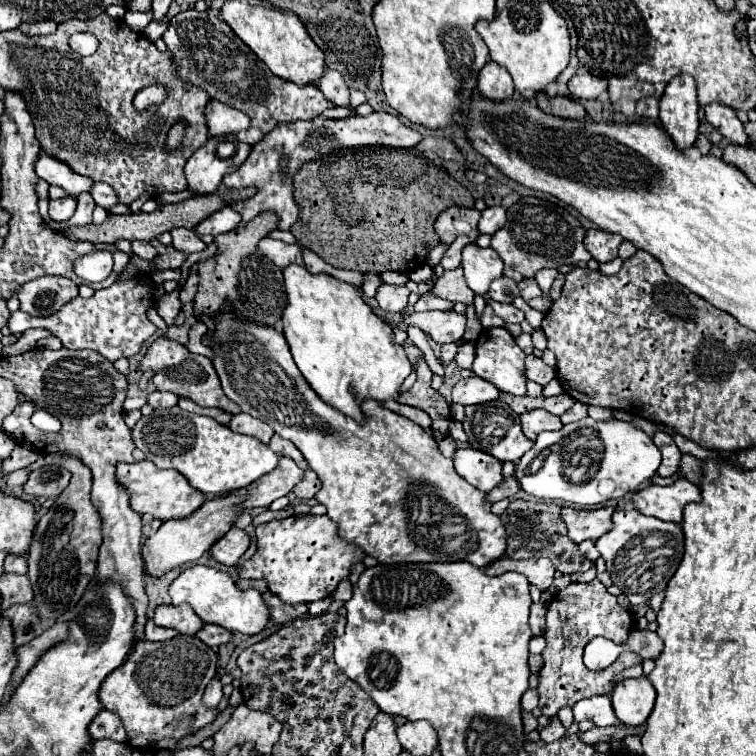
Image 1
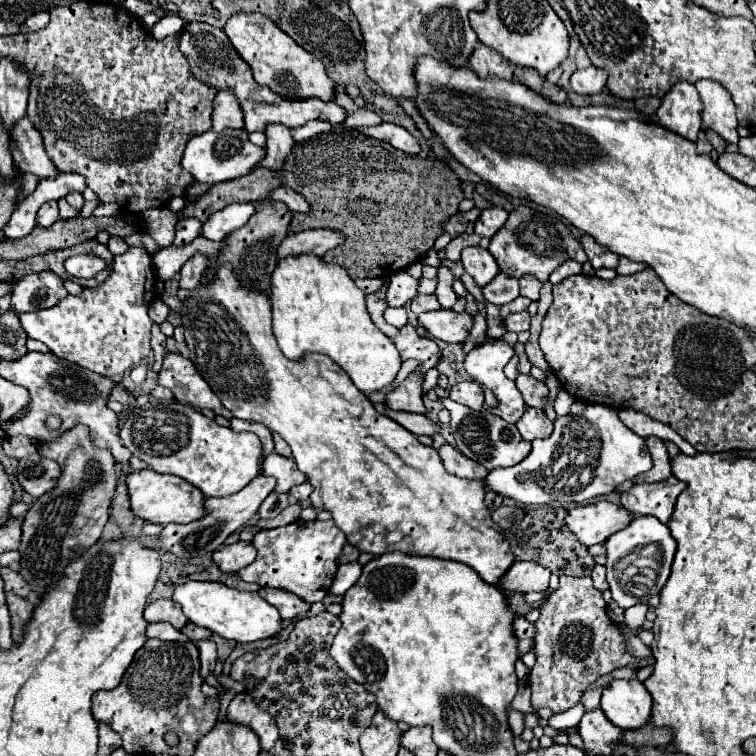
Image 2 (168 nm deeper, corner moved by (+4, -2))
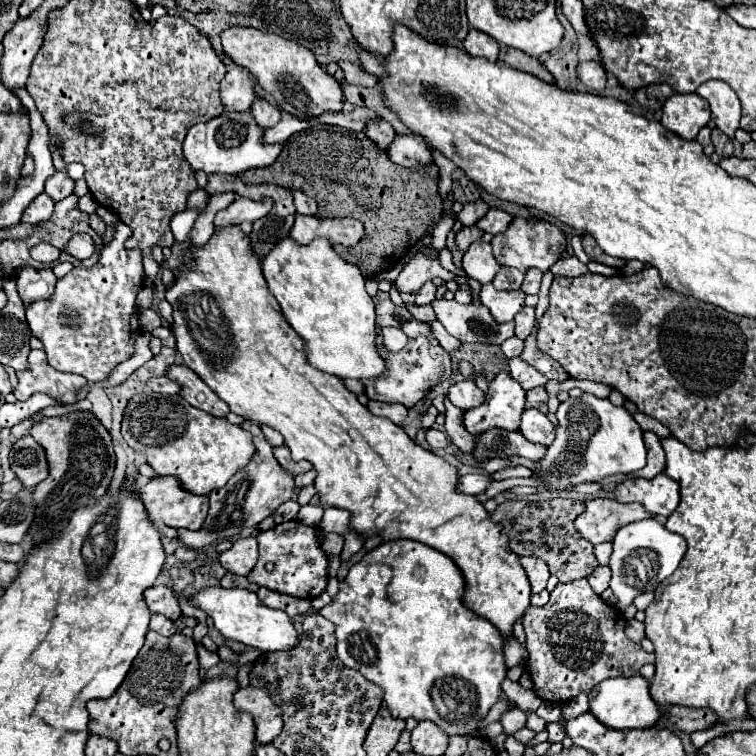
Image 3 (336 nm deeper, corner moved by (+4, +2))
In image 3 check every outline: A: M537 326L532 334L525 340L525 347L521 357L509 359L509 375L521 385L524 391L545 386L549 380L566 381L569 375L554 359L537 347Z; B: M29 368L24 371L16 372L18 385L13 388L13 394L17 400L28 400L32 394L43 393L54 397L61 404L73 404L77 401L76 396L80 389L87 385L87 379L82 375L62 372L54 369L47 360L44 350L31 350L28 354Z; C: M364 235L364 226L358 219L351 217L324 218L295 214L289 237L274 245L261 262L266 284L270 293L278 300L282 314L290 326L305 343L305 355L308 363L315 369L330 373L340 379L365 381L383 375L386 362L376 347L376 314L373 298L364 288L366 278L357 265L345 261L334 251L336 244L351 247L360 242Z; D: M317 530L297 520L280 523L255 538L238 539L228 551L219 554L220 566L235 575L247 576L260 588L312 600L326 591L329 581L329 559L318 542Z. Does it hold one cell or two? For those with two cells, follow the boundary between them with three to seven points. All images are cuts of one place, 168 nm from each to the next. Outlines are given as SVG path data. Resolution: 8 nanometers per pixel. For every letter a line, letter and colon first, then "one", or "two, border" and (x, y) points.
A: two, border (521, 357), (525, 362), (541, 372), (548, 380)
B: one
C: two, border (289, 236), (301, 244), (306, 244), (317, 237), (324, 237), (333, 245)
D: two, border (255, 538), (258, 549), (257, 561), (247, 575)

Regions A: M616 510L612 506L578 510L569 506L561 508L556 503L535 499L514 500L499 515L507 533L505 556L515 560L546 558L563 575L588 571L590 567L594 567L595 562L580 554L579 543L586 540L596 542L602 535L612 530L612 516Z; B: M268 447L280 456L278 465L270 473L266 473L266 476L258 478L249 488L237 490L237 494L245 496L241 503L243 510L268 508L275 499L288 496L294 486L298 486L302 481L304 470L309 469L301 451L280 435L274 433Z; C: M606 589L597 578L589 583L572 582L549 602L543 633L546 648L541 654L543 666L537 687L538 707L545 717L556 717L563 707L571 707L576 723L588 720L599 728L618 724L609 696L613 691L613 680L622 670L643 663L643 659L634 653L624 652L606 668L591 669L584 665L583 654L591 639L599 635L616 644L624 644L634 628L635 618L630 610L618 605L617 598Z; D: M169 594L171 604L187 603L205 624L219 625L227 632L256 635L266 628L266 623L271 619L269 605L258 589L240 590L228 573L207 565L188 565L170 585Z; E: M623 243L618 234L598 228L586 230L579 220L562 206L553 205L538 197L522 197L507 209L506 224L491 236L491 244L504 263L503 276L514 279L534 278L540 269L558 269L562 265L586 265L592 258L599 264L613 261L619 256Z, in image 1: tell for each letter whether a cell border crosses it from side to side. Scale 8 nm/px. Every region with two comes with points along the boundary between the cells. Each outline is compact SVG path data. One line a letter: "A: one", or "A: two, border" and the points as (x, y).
A: two, border (561, 508), (560, 515), (565, 525), (567, 536), (578, 544)
B: two, border (280, 456), (289, 456), (303, 470)
C: two, border (608, 696), (600, 694), (581, 699), (573, 708)
D: one
E: two, border (586, 231), (582, 242), (592, 257)

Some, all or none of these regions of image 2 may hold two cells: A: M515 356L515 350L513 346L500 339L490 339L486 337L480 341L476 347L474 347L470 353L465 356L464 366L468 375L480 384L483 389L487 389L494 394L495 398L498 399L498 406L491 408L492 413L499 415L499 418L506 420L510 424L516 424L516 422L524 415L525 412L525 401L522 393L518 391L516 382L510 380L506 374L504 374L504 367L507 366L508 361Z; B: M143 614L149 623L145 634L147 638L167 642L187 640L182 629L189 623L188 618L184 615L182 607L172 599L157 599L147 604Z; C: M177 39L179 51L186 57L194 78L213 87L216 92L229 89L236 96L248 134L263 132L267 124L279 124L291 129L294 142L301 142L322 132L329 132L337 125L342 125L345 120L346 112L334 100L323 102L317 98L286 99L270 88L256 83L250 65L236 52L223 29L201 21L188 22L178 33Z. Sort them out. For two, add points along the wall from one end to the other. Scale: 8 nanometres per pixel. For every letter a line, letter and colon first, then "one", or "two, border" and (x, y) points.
A: one
B: two, border (149, 624), (151, 622), (164, 621), (181, 630)
C: two, border (334, 126), (328, 121), (313, 119), (291, 130)

